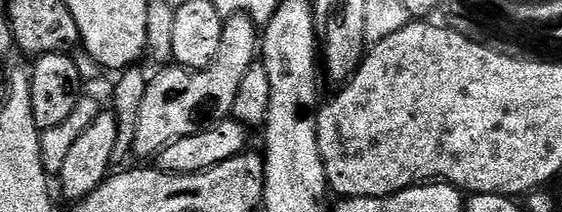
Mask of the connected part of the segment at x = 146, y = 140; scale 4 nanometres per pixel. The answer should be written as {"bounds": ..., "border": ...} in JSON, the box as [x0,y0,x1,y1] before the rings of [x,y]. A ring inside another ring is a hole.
{"bounds":[133,16,258,158],"border":[[[229,16],[224,21],[222,42],[218,54],[210,66],[193,72],[190,68],[164,66],[146,86],[146,98],[134,113],[136,133],[134,134],[133,153],[137,157],[155,158],[167,144],[190,134],[205,132],[210,126],[229,119],[234,106],[234,97],[246,70],[258,60],[258,25],[249,16]]]}

